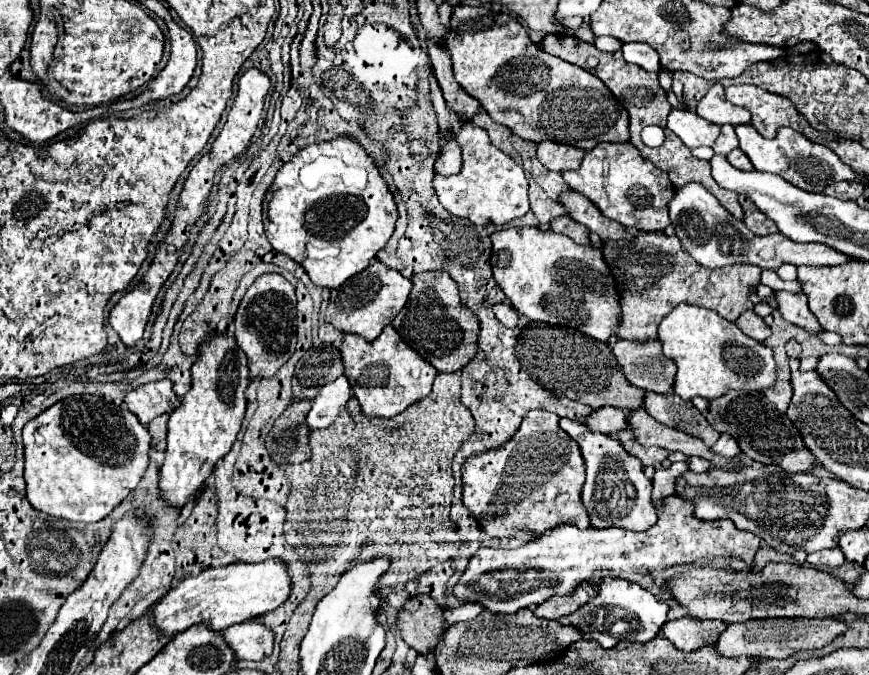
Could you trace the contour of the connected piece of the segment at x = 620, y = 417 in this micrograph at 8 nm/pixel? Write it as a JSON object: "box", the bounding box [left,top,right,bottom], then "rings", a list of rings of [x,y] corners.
{"box":[585,408,629,434],"rings":[[[605,408],[605,410],[595,410],[589,418],[585,418],[585,424],[591,430],[599,430],[601,434],[609,432],[619,432],[629,426],[629,412],[627,410],[617,410],[617,408]]]}

